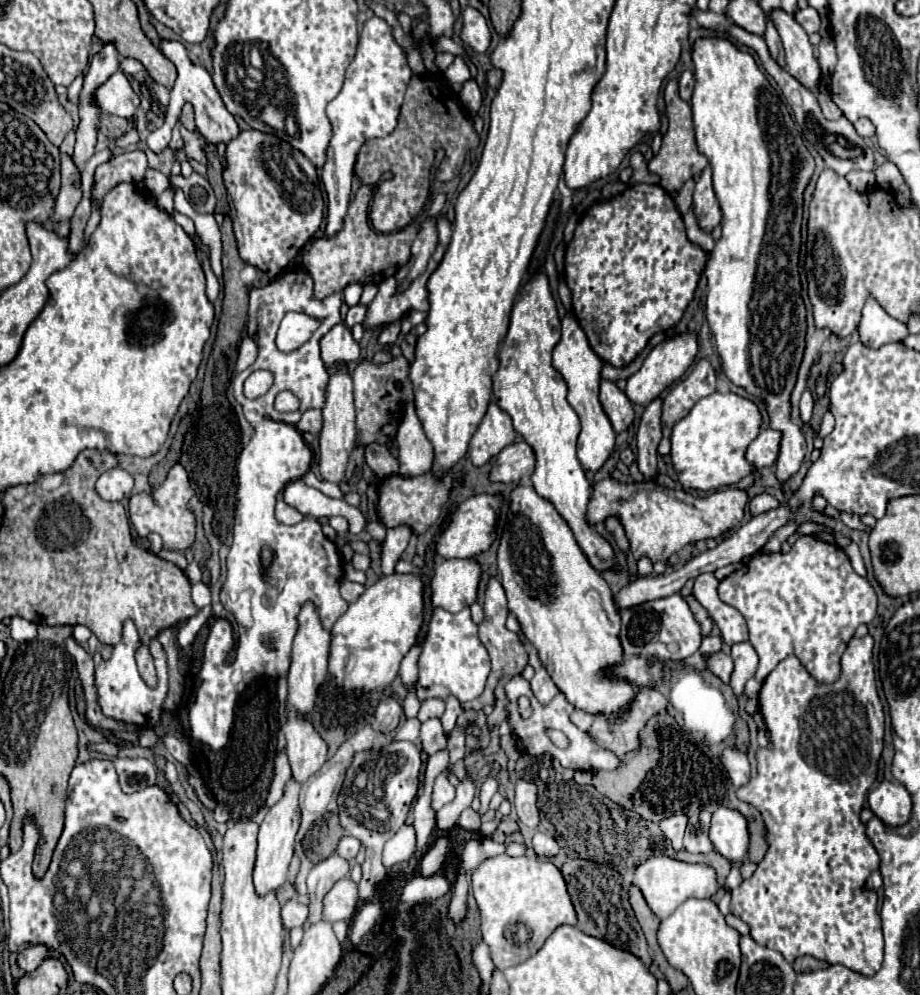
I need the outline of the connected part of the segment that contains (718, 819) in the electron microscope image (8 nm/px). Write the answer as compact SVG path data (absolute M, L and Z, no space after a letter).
M719 807L711 817L709 839L717 853L733 863L741 863L747 859L747 843L749 831L747 821L739 811L731 811L727 807Z

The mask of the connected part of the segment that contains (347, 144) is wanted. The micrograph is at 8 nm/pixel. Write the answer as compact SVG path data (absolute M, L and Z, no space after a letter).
M371 17L369 21L365 21L355 59L351 61L345 73L343 89L327 105L327 117L333 125L333 139L331 139L331 145L327 147L327 165L321 171L321 179L329 199L327 225L323 233L325 237L333 237L343 229L343 221L345 221L349 197L351 197L357 153L365 141L375 137L387 137L395 129L399 107L403 103L403 95L409 79L411 79L411 69L407 65L407 59L401 47L395 43L391 35L389 25L379 17Z

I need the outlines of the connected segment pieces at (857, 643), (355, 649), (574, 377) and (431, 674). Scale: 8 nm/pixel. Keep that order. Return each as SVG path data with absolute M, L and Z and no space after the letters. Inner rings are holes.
M853 637L847 647L845 653L841 657L841 677L835 685L823 685L817 683L813 677L809 677L809 673L803 669L803 665L799 663L797 657L787 657L783 659L775 671L771 671L765 681L763 687L759 691L759 705L761 705L761 713L765 717L767 723L767 731L769 731L769 739L771 739L771 749L759 749L757 751L757 777L751 779L747 785L737 789L737 797L749 805L753 805L765 823L765 841L769 845L763 861L759 861L755 873L749 879L743 879L743 883L739 885L737 891L731 893L731 913L735 917L739 917L741 921L745 921L751 929L751 937L769 949L779 951L787 963L793 963L797 957L803 955L811 955L815 959L827 961L831 965L839 963L845 965L865 977L873 977L883 963L883 933L881 933L881 917L877 913L877 893L873 889L867 889L867 877L879 867L879 855L875 851L875 847L871 845L871 841L865 837L865 825L859 819L859 813L863 809L863 803L867 799L867 793L871 789L871 785L877 779L877 763L881 757L881 749L883 749L883 721L885 721L885 713L883 713L883 705L877 693L877 685L875 685L875 667L873 667L873 637Z
M393 573L381 577L375 585L349 605L331 629L329 675L335 687L381 691L389 687L397 673L401 659L415 643L423 623L423 583L415 575Z
M567 313L561 321L561 339L553 349L553 367L563 375L565 383L569 387L567 401L577 411L577 415L581 419L577 457L585 469L597 471L605 465L605 461L609 459L609 455L615 447L615 431L613 431L613 427L611 427L611 423L609 423L609 419L599 403L599 383L601 383L603 361L589 347L585 331L579 327L573 313Z
M465 607L459 613L449 613L437 608L433 611L423 651L419 657L419 679L415 683L415 693L419 701L427 699L447 699L449 695L457 697L461 703L473 701L485 689L489 675L489 655L483 649L483 643L477 637L477 625L471 621L469 609ZM438 611L438 615L435 612Z

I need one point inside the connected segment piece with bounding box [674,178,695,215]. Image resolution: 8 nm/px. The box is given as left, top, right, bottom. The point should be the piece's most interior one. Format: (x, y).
(684, 199)

